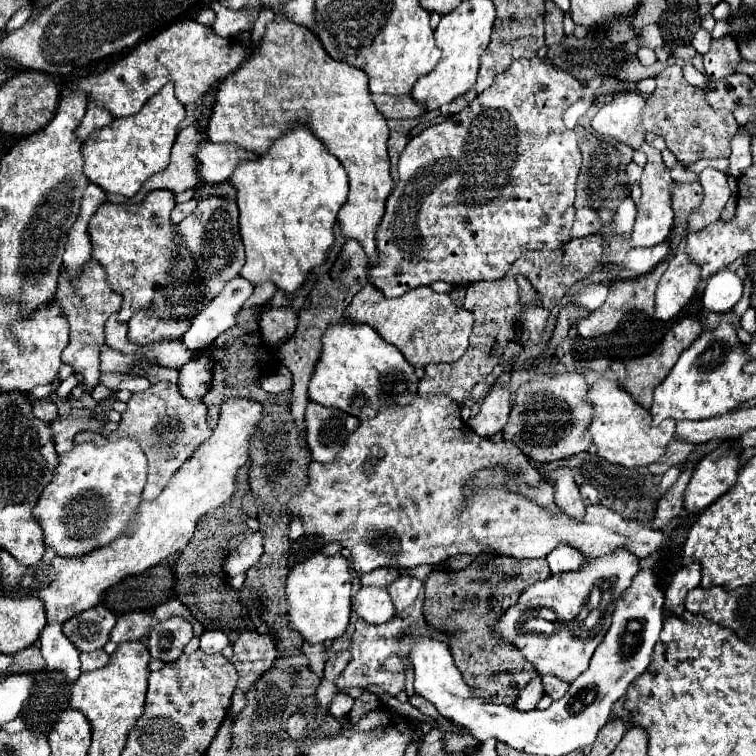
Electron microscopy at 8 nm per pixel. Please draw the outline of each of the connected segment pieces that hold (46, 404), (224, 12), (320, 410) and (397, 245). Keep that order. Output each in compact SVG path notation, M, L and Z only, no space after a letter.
M39 400L39 402L33 404L33 414L35 414L39 420L51 424L51 422L57 418L57 406L55 406L51 400Z
M217 6L215 10L217 10L217 18L211 28L217 36L231 38L231 36L237 36L239 32L253 28L253 18L249 14L235 14L235 10L229 10L223 6Z
M309 402L305 410L305 438L317 462L329 462L341 450L343 440L357 428L359 420L351 414Z
M539 56L533 58L519 58L515 60L509 70L497 76L493 86L489 86L485 92L481 92L465 110L447 116L441 124L433 124L425 128L421 134L417 134L407 148L403 150L399 158L399 182L393 188L391 196L387 198L387 208L383 222L379 224L377 230L377 246L379 246L379 262L375 266L369 266L369 282L377 286L387 298L397 298L413 288L419 286L429 286L435 280L449 282L453 286L467 286L477 280L499 280L501 276L507 274L509 266L521 256L525 250L557 250L561 244L569 242L569 232L571 224L575 218L575 182L579 176L581 168L581 150L577 146L577 138L573 130L567 130L563 124L563 110L571 106L575 100L583 96L583 84L573 78L571 74L555 68L553 64L543 62Z

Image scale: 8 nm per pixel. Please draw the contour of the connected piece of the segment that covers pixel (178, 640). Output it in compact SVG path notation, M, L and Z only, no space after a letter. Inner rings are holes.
M173 616L173 618L161 620L153 626L149 634L151 656L163 662L173 662L181 656L185 644L191 638L193 638L193 626L185 618Z

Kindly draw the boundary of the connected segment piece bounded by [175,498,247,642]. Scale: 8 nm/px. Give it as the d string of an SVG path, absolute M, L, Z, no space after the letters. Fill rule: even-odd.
M233 498L233 502L225 502L215 512L205 514L197 522L197 530L195 530L193 538L189 540L187 548L181 550L177 564L175 564L177 600L181 600L205 628L225 630L231 642L235 642L239 632L243 628L247 628L247 620L243 614L239 592L231 588L229 576L223 572L223 560L229 554L229 550L227 550L229 540L233 536L245 534L245 530L247 530L245 520L247 520L247 516L241 510L239 498Z

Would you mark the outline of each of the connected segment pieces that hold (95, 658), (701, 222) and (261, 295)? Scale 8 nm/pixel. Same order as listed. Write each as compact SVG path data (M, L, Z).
M103 650L83 652L83 654L81 654L81 670L83 670L83 672L103 668L107 662L109 662L109 656L107 656Z
M705 168L699 174L699 182L703 186L703 202L693 212L693 216L697 216L697 230L707 226L709 222L717 220L721 216L723 206L727 204L727 200L731 196L727 176L715 168Z
M263 282L263 284L255 286L253 296L249 298L249 306L261 306L261 304L265 304L275 292L277 292L277 286L273 282Z

